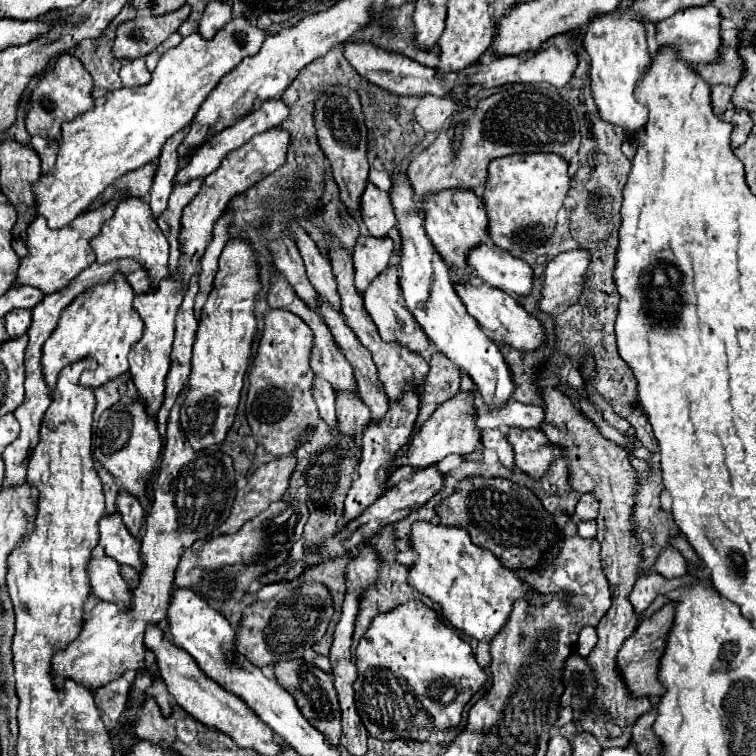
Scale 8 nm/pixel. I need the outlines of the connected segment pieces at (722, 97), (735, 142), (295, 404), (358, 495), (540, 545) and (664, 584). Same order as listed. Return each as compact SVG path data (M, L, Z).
M724 84L712 86L712 108L714 108L716 116L720 116L724 112L724 108L728 108L732 92L734 92L732 86L724 86Z
M730 106L730 108L722 114L722 120L724 120L724 122L730 122L730 124L734 126L732 136L730 136L732 148L744 144L746 138L748 138L748 134L750 134L750 130L752 130L752 118L750 118L750 114L744 112L744 110L738 110L738 108L732 108L732 106Z
M268 310L264 314L264 330L248 376L246 420L254 438L274 456L288 456L298 446L306 444L320 420L310 392L314 378L310 368L312 340L312 330L292 312Z
M410 388L408 394L404 394L398 402L390 402L390 408L382 416L382 420L378 420L378 422L372 420L372 424L368 424L368 428L364 428L364 432L362 432L362 458L360 458L352 488L346 496L344 524L354 520L364 508L368 508L372 502L376 502L384 494L382 486L388 482L390 464L392 464L398 448L402 448L406 444L406 440L410 440L412 426L418 416L418 406L420 406L420 392L412 392L412 388Z
M464 478L456 486L456 492L436 504L434 510L440 524L464 528L476 546L490 550L510 570L534 568L548 550L548 530L556 528L540 500L526 486L518 486L506 478Z
M650 572L650 574L640 574L632 592L630 592L630 602L634 606L634 610L640 614L644 612L652 600L658 596L658 594L664 594L664 592L670 592L674 588L674 582L660 576L658 572Z

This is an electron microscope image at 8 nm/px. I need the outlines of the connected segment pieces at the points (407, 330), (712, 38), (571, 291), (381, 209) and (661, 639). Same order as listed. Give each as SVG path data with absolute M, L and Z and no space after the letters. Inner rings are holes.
M384 268L384 272L380 272L380 276L376 276L376 280L372 280L372 284L364 290L362 294L364 298L364 308L368 310L368 314L372 316L374 324L380 330L380 336L386 342L398 342L402 346L406 346L412 352L424 352L428 348L428 338L422 332L420 326L416 326L412 314L408 312L408 308L404 306L404 300L400 296L400 286L398 286L398 268Z
M712 4L700 8L684 8L668 20L656 24L656 42L658 48L674 48L676 58L682 58L690 64L710 64L718 58L720 50L720 12Z
M568 250L548 262L542 274L542 296L538 308L550 316L562 314L568 306L576 304L584 288L590 254L586 250Z
M372 182L366 184L360 196L360 218L372 236L388 236L388 232L396 226L394 212L388 202L388 194L378 190Z
M668 602L658 612L654 612L650 618L642 620L638 624L636 632L630 638L626 638L624 646L618 650L616 664L620 670L620 678L624 678L626 686L630 688L630 696L658 698L664 692L664 688L658 680L658 664L660 664L660 656L664 654L664 648L666 648L666 636L672 626L672 620L674 620L674 604Z

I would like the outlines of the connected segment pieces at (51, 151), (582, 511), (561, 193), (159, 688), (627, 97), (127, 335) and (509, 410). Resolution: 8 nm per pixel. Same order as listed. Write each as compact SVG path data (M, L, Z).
M32 136L30 144L34 146L34 150L38 152L40 160L42 160L42 172L50 172L54 168L56 162L56 154L58 154L58 144L44 140L42 136Z
M588 492L588 494L582 494L578 504L576 504L576 516L580 520L594 520L598 514L598 500L596 500L596 494L594 492Z
M538 152L538 154L524 154L524 156L516 154L492 160L488 166L488 180L484 184L482 202L488 214L488 236L494 242L494 246L520 256L522 252L536 250L538 246L546 244L554 232L556 214L560 208L564 208L564 198L568 194L568 188L570 188L568 162L562 160L560 156Z
M154 676L154 684L152 684L152 688L148 688L146 696L152 696L158 702L164 716L172 714L172 704L170 704L170 696L166 692L166 684L158 676Z
M618 8L604 16L594 18L582 32L582 46L590 56L590 80L594 102L600 110L600 118L620 126L624 132L638 132L644 128L648 110L636 100L634 90L642 72L648 70L652 58L646 48L646 32L636 12Z
M116 272L116 276L112 276L112 280L108 280L106 284L96 284L72 300L72 304L60 314L58 326L46 340L42 350L44 378L50 388L56 386L58 372L66 364L78 362L86 356L96 358L96 368L80 376L82 386L98 388L128 370L126 356L132 344L140 340L144 330L142 320L132 310L132 300L134 300L132 286L128 284L128 280L124 280L124 276L120 276L120 272Z
M476 400L476 426L478 428L500 428L506 432L508 428L540 428L544 420L542 406L528 406L520 404L516 400L510 400L510 404L504 404L504 408L488 408L488 404L482 404L484 400Z

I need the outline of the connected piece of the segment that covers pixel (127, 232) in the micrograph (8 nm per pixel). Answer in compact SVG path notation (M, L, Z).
M128 198L128 200L122 200L120 204L116 204L114 216L110 220L106 220L100 234L96 238L92 238L90 244L98 256L98 260L96 260L98 264L106 264L116 258L140 260L144 264L144 268L148 270L152 288L162 278L166 278L170 274L170 270L168 270L168 240L162 234L162 230L158 228L148 202L144 202L142 198Z

